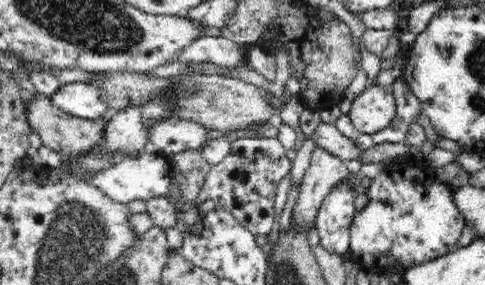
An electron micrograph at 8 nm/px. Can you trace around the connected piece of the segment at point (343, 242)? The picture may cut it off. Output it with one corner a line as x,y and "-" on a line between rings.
342,180
329,191
318,209
317,231
320,244
331,253
343,255
350,248
350,233
355,211
355,198
359,193

